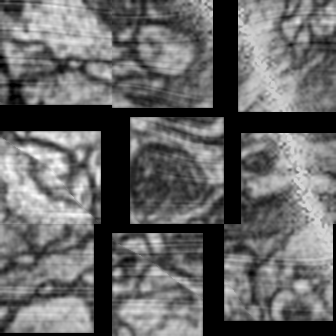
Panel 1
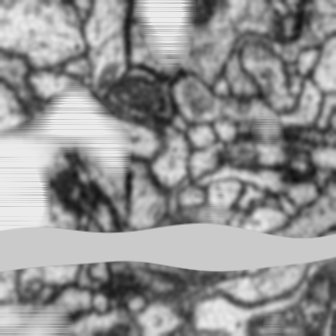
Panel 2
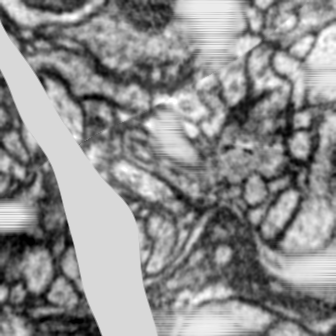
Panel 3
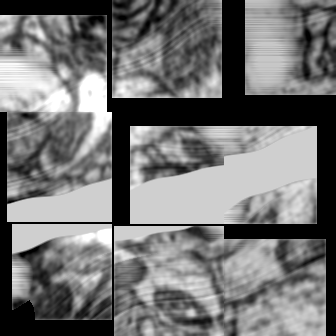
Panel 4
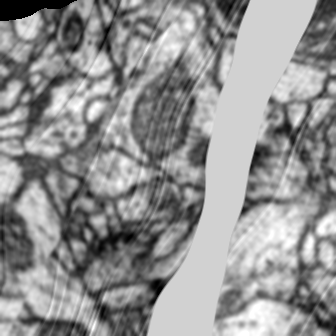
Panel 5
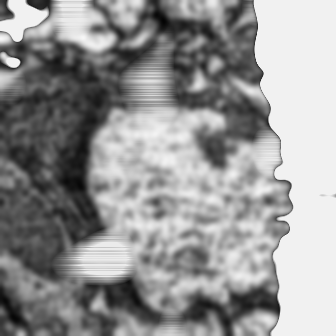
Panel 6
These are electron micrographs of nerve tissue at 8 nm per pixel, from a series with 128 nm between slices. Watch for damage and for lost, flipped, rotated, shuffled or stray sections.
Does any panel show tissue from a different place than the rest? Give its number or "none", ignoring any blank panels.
6

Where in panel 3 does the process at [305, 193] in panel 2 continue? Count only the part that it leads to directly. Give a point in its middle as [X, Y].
[298, 144]

